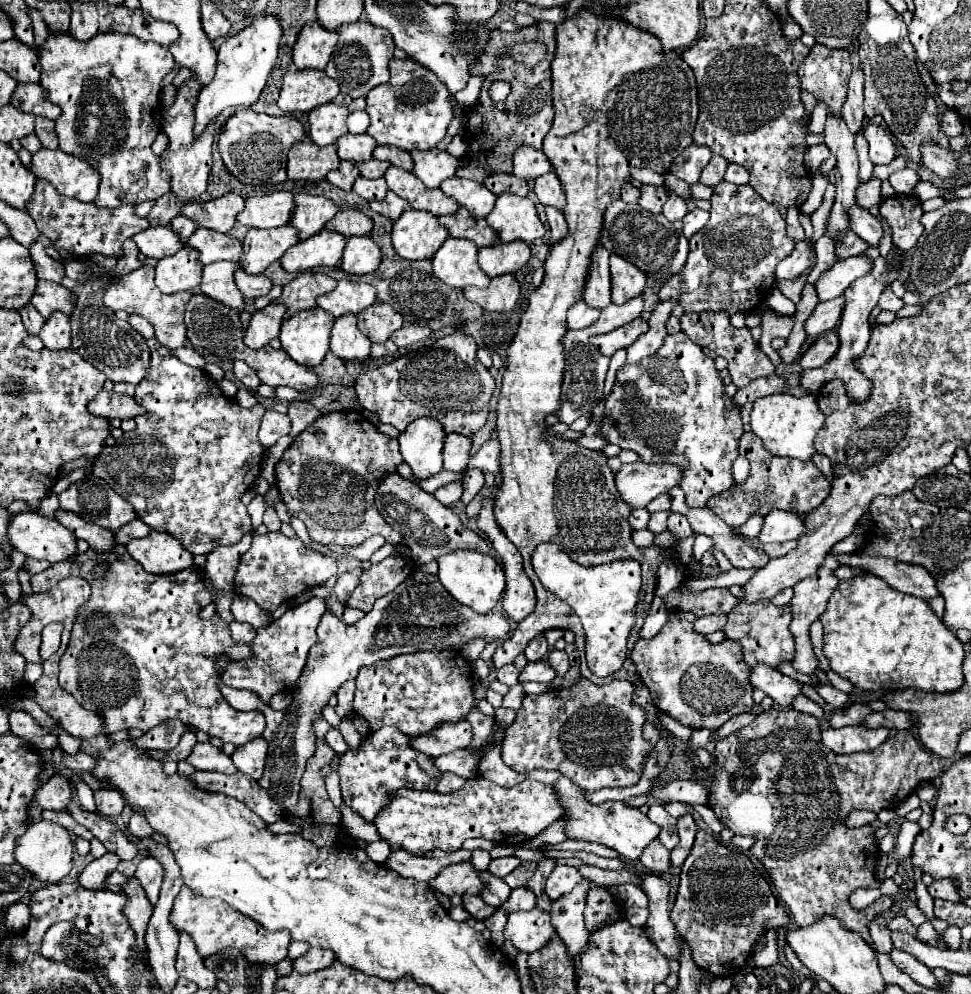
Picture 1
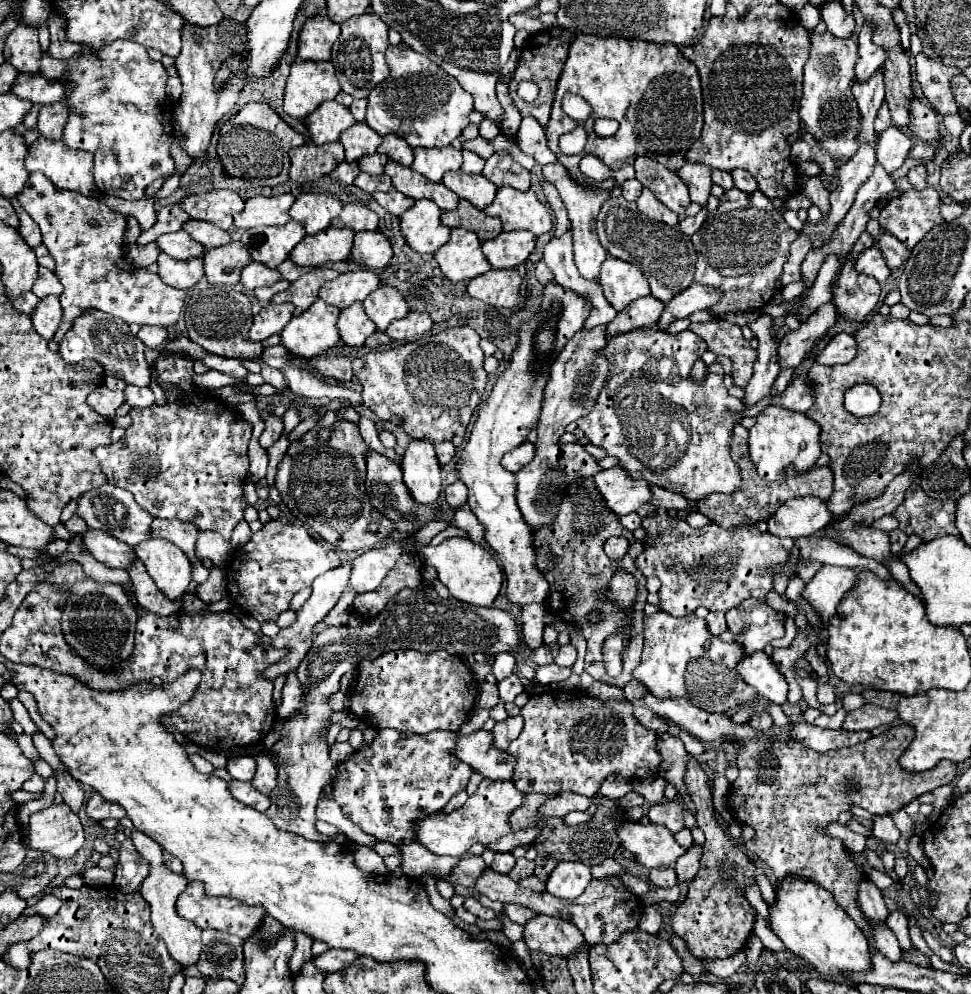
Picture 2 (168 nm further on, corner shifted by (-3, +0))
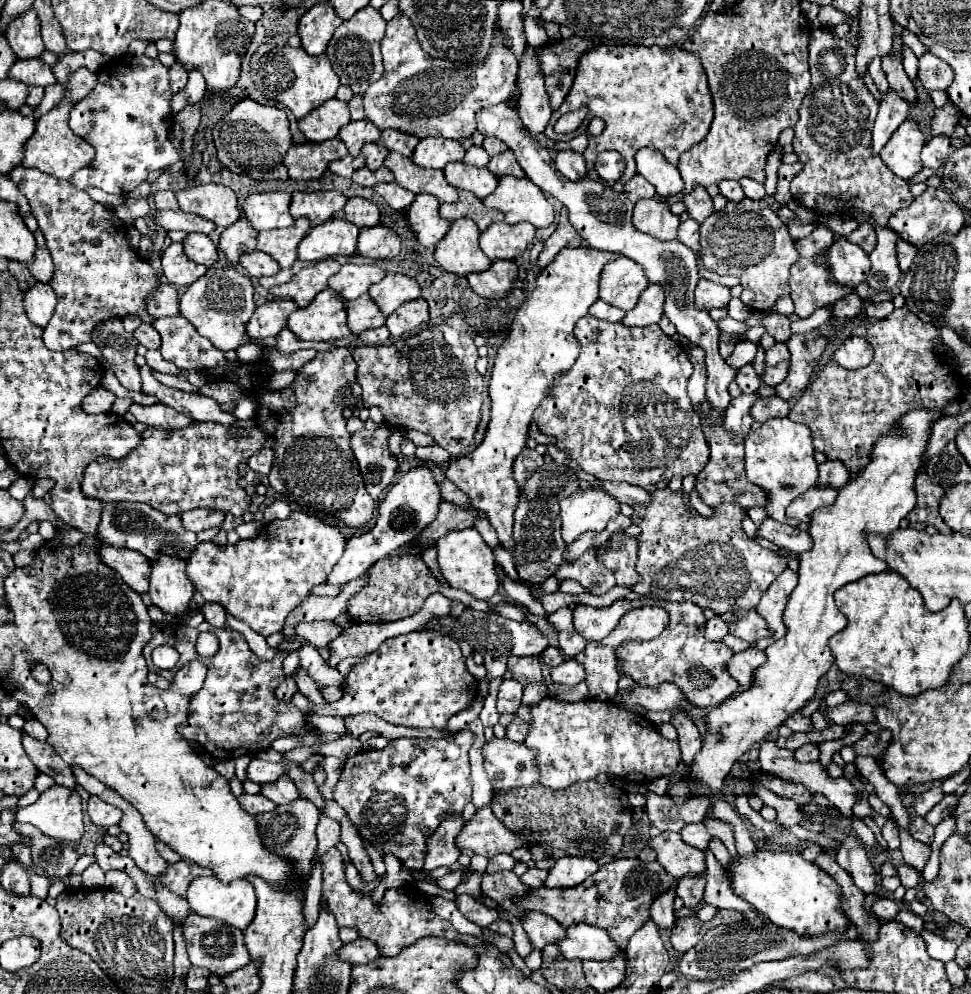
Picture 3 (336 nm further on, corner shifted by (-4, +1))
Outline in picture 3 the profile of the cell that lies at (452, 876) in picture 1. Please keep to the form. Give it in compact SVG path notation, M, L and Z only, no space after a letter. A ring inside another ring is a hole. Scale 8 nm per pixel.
M618 858L600 866L598 872L588 878L588 882L582 882L572 890L556 890L542 886L522 898L518 906L528 912L544 912L556 922L560 922L564 928L580 922L604 928L624 950L632 934L650 920L652 898L656 898L656 894L664 894L664 890L676 890L676 886L678 878L672 878L656 860L642 862L638 858Z

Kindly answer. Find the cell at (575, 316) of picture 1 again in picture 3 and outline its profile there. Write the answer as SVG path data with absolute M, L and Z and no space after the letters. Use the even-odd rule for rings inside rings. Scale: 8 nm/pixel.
M598 300L598 302L594 302L594 306L590 308L590 314L592 316L596 316L596 318L600 318L600 320L608 320L608 322L620 322L622 318L624 318L624 310L620 310L620 308L616 308L616 306L610 306L610 304L606 304L604 300Z

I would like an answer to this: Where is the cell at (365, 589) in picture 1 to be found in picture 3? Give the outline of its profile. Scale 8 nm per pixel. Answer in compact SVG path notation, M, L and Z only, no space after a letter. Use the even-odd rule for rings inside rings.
M422 556L382 558L376 566L372 566L368 586L364 586L362 594L348 600L346 612L354 622L394 622L420 612L424 600L434 592L442 594L442 590L444 586L434 578Z

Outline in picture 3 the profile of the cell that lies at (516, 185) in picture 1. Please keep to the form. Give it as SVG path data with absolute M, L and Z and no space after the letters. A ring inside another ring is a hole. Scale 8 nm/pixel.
M510 150L504 152L504 154L498 154L498 156L494 156L494 158L490 158L488 170L490 170L492 174L496 174L496 176L512 174L512 176L516 176L516 178L524 178L524 172L522 172L522 168L518 166L518 162L516 162L516 158L514 158L514 154L512 154Z

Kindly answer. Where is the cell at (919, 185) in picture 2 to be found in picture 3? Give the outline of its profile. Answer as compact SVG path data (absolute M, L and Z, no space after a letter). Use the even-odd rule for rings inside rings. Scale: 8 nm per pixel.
M934 136L924 148L922 148L922 164L926 168L940 168L948 156L952 152L952 144L950 144L950 138L946 136Z

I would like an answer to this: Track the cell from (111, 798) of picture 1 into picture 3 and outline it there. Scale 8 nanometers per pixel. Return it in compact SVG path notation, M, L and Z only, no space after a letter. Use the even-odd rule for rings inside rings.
M90 796L90 800L88 800L88 816L90 816L90 820L96 826L108 828L108 826L120 822L122 810L118 810L118 808L106 804L106 802L102 802L98 796Z

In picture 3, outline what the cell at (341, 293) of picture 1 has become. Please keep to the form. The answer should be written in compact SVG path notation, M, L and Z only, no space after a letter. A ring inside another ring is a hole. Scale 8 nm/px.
M344 264L338 274L334 274L328 280L328 288L338 292L344 300L354 300L362 294L366 294L370 284L376 284L384 278L384 270L376 264Z

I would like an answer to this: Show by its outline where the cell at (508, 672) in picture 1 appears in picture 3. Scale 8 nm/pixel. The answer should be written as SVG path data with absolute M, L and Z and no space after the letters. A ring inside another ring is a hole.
M504 680L500 684L498 690L498 702L496 702L496 710L500 714L516 714L520 708L520 700L522 700L522 686L516 680Z

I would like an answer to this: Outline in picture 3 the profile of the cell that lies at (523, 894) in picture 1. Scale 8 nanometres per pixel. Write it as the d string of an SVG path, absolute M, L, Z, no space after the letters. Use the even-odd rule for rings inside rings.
M528 868L526 874L520 876L520 880L532 888L540 888L544 884L544 878L548 876L546 870L540 870L540 868Z

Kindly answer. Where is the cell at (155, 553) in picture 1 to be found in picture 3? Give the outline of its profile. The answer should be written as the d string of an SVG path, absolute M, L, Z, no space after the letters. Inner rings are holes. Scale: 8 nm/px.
M162 554L156 564L152 564L150 574L150 600L156 608L170 616L188 614L190 602L194 598L194 588L186 576L184 562L176 556Z

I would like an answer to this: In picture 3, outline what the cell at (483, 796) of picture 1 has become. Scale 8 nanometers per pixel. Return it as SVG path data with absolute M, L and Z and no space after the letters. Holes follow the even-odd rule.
M490 806L478 810L474 818L462 828L456 838L458 848L472 850L474 854L482 854L488 860L494 854L510 854L512 850L526 846L530 840L530 830L512 832L494 816Z

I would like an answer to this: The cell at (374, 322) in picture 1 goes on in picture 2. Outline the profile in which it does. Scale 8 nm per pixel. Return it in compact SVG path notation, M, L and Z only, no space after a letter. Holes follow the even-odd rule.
M381 285L377 291L367 295L363 305L377 331L385 331L395 319L403 319L409 313L409 305L403 295L389 285Z

